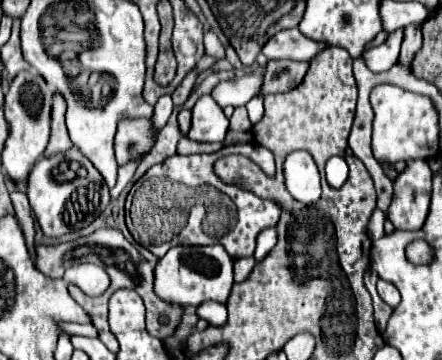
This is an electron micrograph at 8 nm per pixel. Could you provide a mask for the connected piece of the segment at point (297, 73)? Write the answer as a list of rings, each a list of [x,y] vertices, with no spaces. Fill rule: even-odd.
[[[268,61],[266,73],[264,73],[264,91],[268,93],[286,93],[292,87],[296,87],[308,71],[308,63],[296,63],[296,61]]]

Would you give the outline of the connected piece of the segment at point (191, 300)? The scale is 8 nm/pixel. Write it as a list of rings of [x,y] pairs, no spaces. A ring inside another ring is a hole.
[[[220,245],[208,247],[174,247],[156,265],[156,295],[172,303],[182,303],[186,309],[194,309],[204,301],[226,303],[232,289],[232,263],[234,259]]]

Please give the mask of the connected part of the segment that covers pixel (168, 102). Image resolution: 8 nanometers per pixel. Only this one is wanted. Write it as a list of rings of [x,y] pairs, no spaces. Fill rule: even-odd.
[[[164,95],[164,97],[158,99],[158,103],[154,107],[154,115],[152,115],[152,123],[154,123],[156,131],[160,131],[166,125],[172,109],[174,109],[174,105],[172,105],[172,97],[170,95]]]

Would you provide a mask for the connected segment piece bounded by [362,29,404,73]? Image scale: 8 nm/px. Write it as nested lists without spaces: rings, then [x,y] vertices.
[[[398,29],[398,31],[392,31],[382,45],[366,49],[362,55],[366,67],[374,73],[382,73],[382,71],[388,71],[392,65],[396,65],[402,37],[404,37],[404,33]]]

